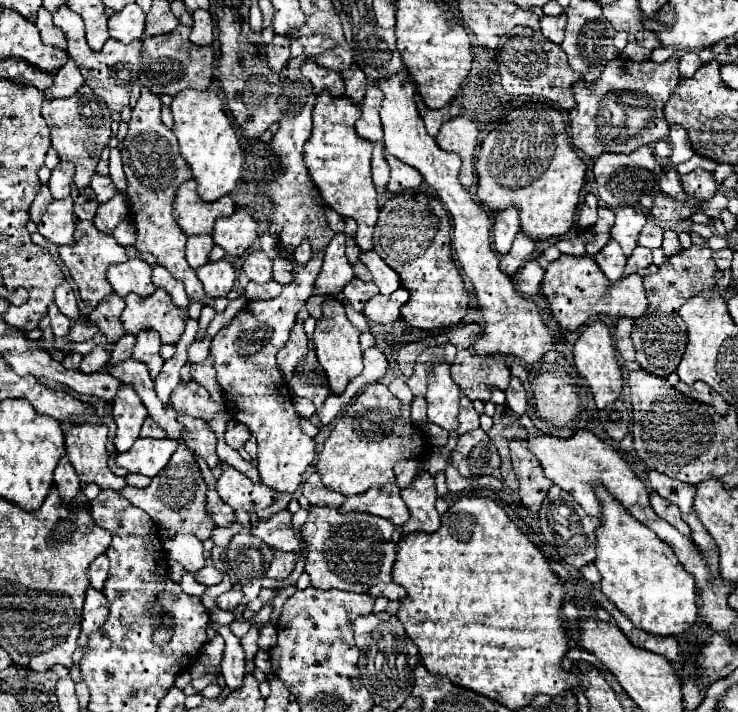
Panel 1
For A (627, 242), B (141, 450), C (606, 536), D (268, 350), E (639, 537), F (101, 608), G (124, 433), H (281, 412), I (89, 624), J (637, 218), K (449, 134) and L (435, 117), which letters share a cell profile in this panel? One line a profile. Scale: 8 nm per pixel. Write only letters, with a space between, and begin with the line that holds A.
A J
B
C E
D H
F I
G
K
L

